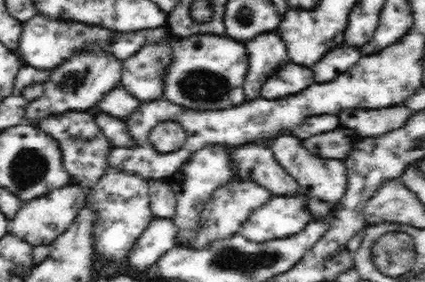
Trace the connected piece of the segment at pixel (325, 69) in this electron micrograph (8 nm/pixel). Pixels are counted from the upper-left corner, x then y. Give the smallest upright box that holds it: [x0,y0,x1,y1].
[312,47,362,83]

